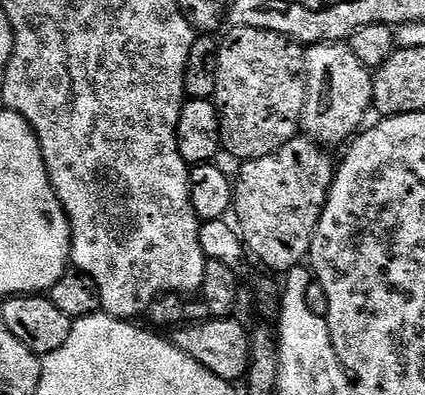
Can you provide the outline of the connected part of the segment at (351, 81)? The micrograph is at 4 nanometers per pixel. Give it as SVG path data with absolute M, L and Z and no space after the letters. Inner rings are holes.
M319 42L307 47L304 76L304 111L300 117L303 133L321 144L347 143L361 129L360 121L372 106L373 71L354 56L351 45Z

